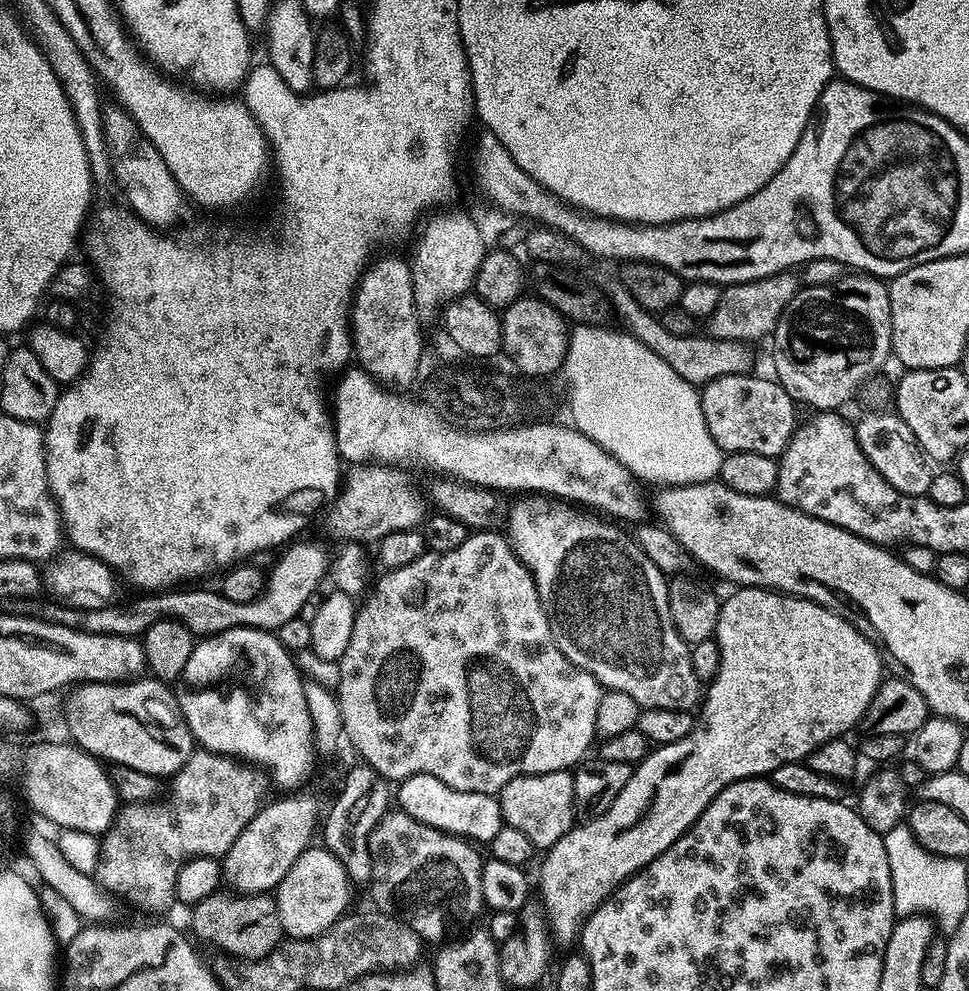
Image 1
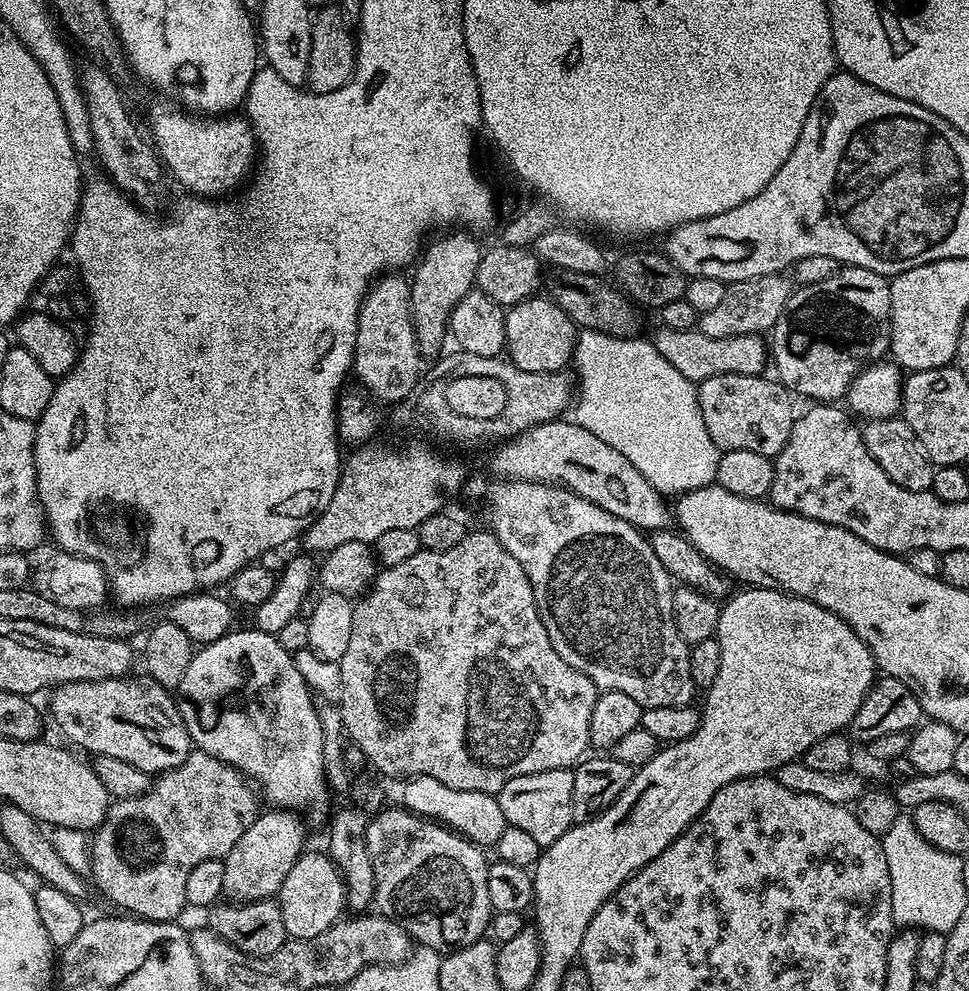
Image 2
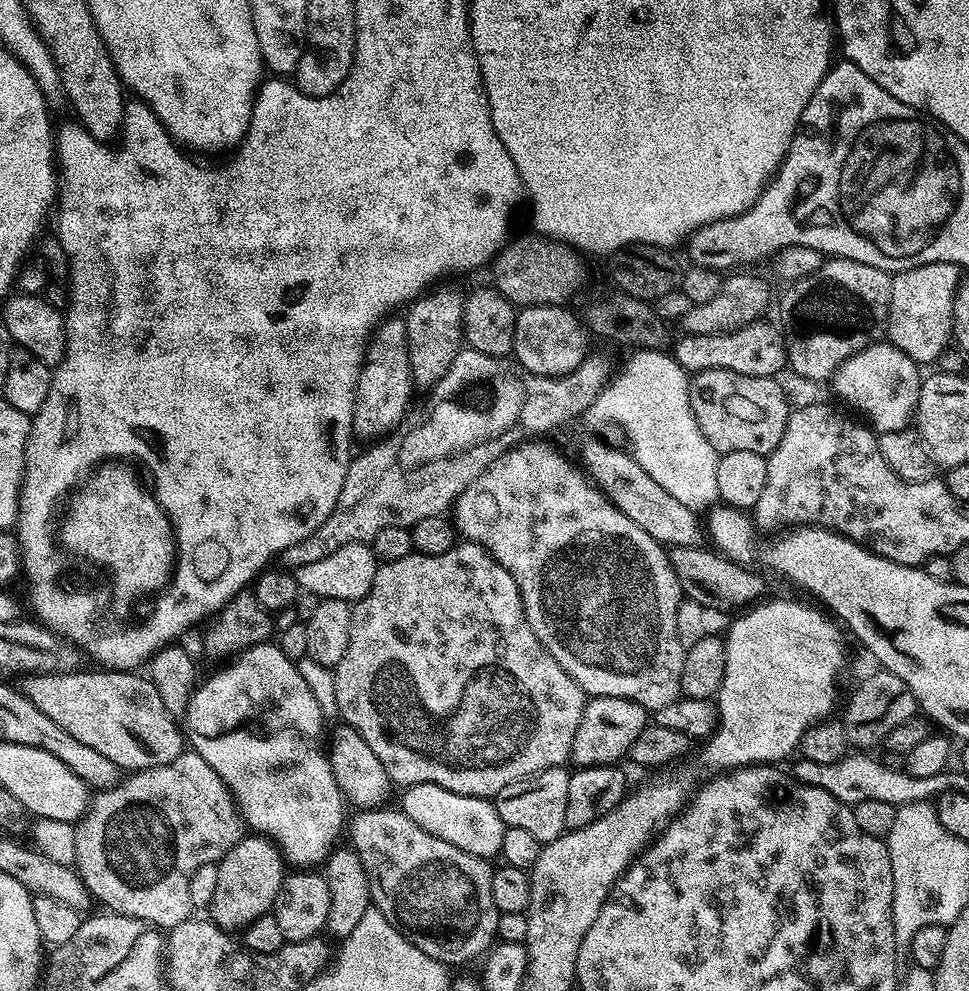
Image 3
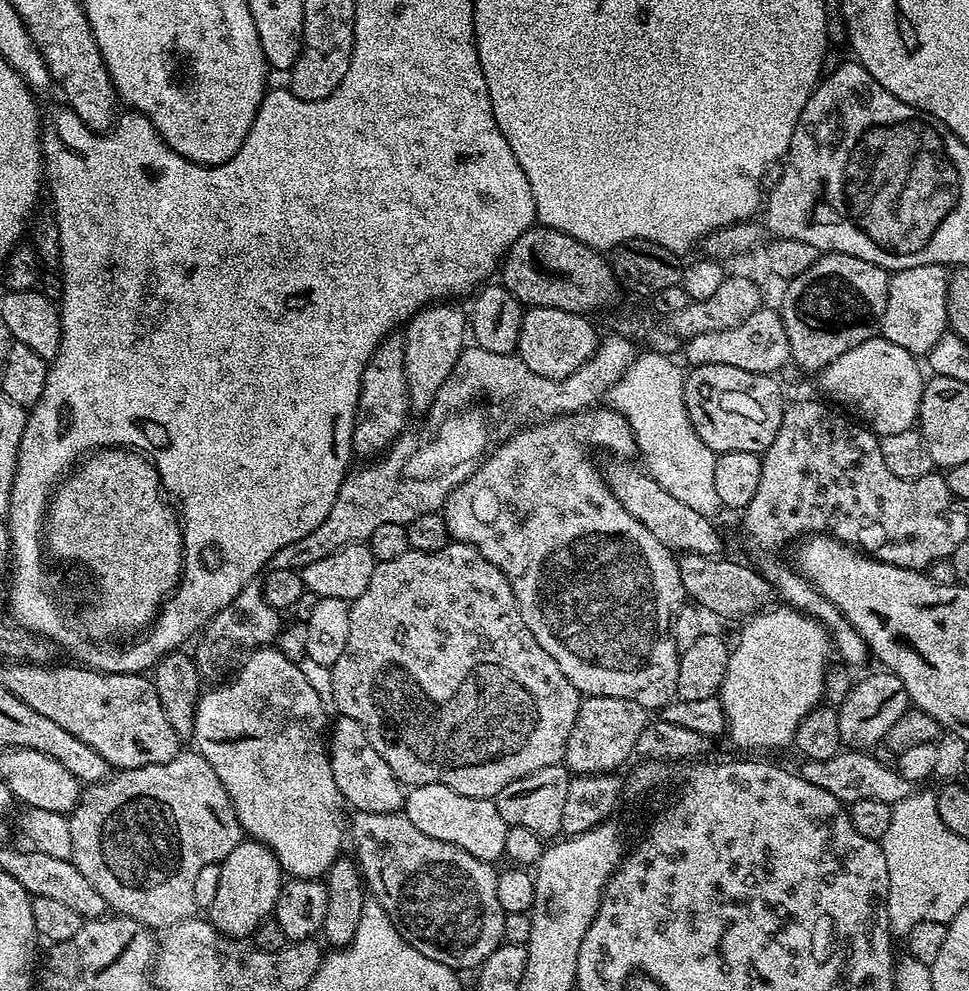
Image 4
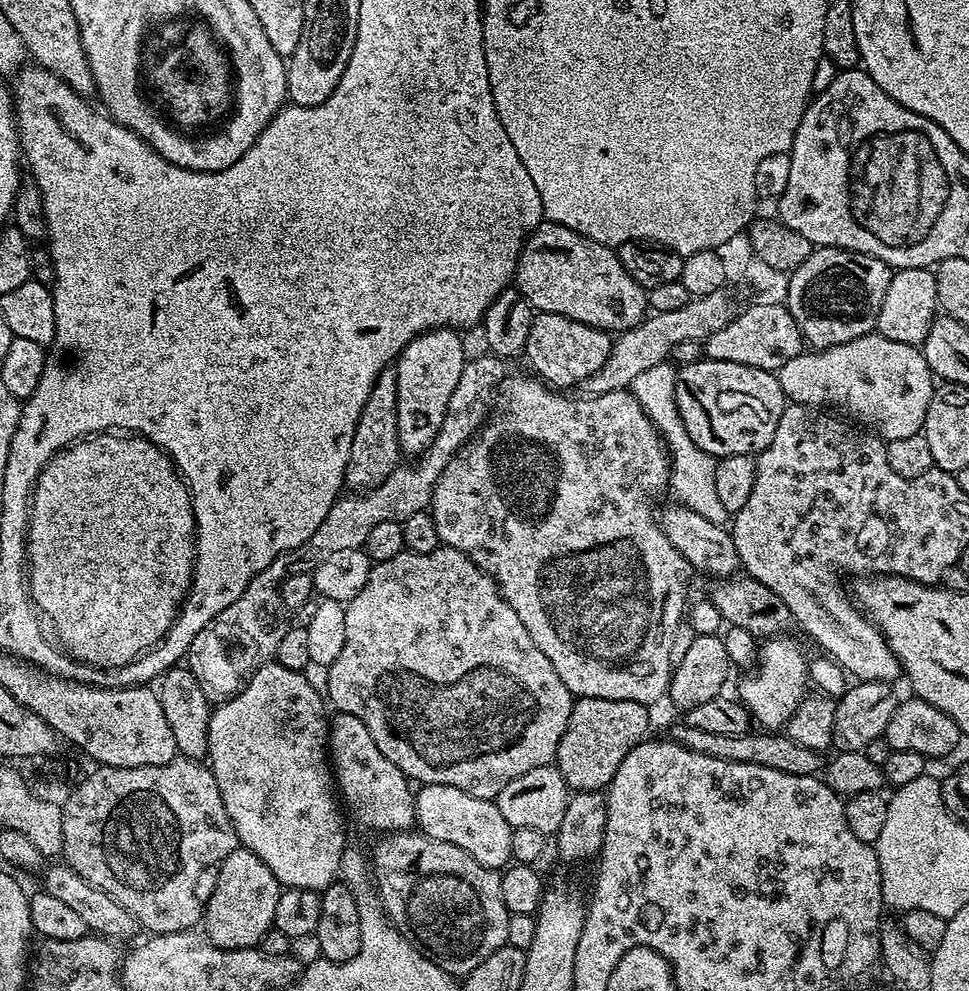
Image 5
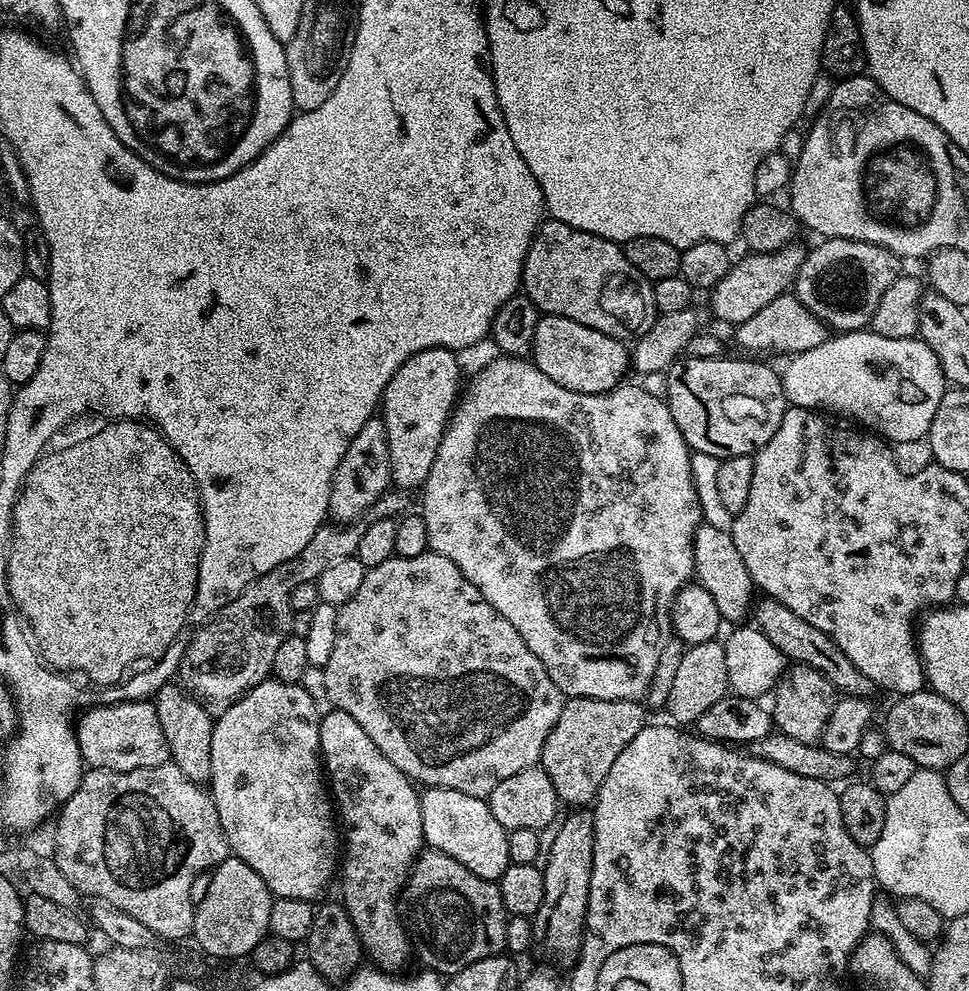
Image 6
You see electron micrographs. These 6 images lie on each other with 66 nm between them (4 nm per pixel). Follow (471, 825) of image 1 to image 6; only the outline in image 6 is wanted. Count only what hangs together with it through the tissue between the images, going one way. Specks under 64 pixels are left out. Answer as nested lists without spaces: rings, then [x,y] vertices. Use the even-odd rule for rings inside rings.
[[[425,787],[420,805],[424,843],[429,849],[450,854],[468,870],[478,874],[478,878],[499,881],[510,863],[509,831],[502,826],[502,822],[498,822],[498,818],[494,818],[494,814],[490,814],[487,799],[449,788]]]

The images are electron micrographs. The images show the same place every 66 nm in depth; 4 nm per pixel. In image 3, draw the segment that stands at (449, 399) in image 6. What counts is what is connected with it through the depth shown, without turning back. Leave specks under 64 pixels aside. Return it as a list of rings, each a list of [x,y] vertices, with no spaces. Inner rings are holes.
[[[433,287],[416,297],[407,305],[408,316],[403,317],[408,335],[410,370],[412,379],[417,385],[432,384],[439,381],[450,370],[454,354],[458,354],[464,344],[463,291],[456,288]],[[433,291],[433,292],[432,292]]]

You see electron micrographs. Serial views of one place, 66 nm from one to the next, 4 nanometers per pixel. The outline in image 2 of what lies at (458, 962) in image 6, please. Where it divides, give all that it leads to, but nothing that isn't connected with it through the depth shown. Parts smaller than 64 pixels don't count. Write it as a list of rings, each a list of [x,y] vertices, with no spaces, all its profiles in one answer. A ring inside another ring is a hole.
[[[385,807],[366,830],[366,850],[374,866],[374,908],[393,920],[417,945],[441,954],[481,939],[493,918],[486,891],[489,861],[479,847],[458,832],[403,807]]]

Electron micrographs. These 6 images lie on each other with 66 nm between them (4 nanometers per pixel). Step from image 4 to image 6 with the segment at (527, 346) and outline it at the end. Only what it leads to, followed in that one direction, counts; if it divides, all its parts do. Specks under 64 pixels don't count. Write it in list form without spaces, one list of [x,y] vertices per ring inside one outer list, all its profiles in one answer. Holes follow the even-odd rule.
[[[547,314],[541,315],[534,330],[530,359],[546,378],[554,378],[558,386],[586,394],[608,392],[625,379],[624,371],[627,373],[630,368],[630,352],[625,341],[582,326],[582,322]]]

